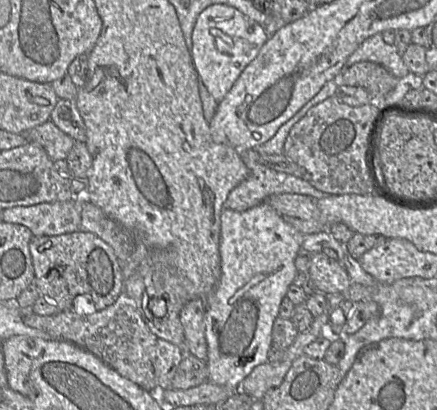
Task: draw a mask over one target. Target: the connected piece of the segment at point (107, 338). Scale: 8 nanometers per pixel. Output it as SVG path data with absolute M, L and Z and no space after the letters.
M124 292L113 304L93 314L77 314L72 310L66 310L51 316L40 316L24 311L23 321L27 326L43 331L53 339L71 342L91 352L121 376L146 391L150 392L158 386L153 368L158 337L150 331L135 302Z

